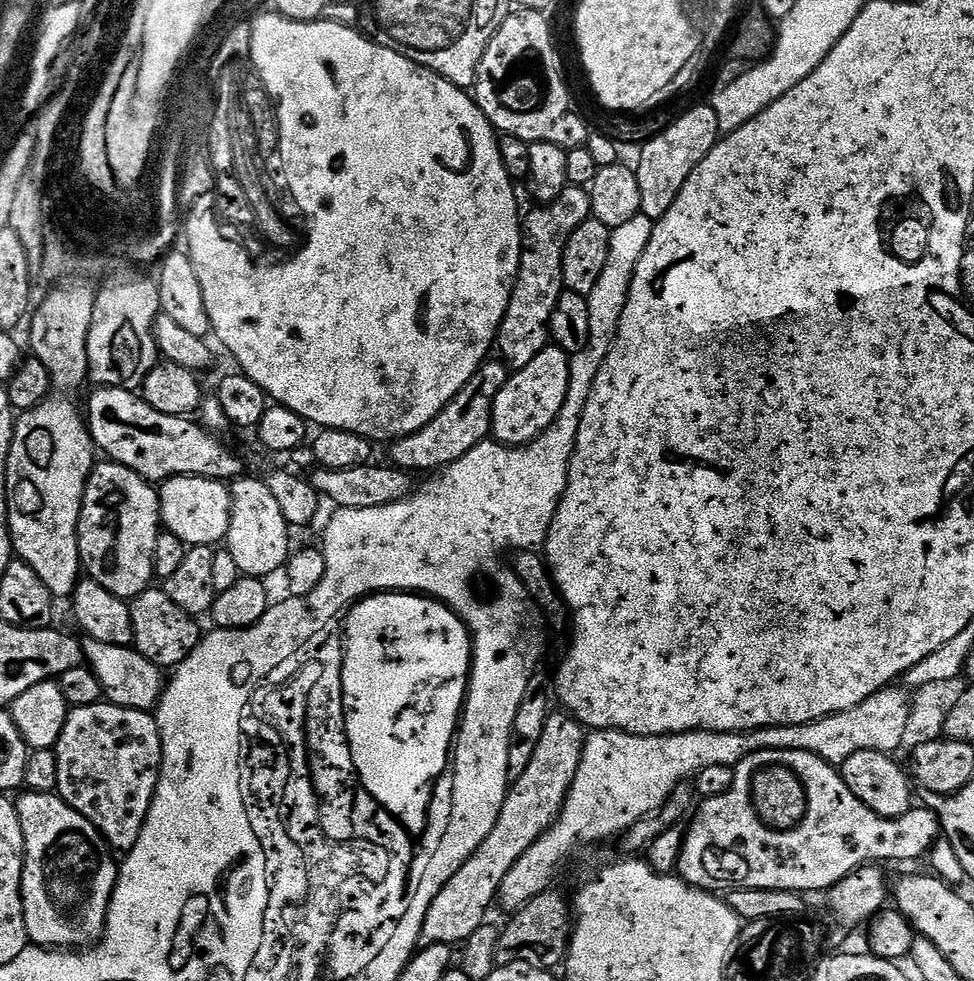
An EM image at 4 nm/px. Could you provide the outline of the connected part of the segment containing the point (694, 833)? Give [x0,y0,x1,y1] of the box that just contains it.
[678,750,942,894]

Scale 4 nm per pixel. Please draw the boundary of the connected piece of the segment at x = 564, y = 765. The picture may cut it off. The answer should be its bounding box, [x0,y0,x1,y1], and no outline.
[420,711,586,945]

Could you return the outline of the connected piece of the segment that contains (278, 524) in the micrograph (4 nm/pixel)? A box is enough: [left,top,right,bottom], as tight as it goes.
[226,475,290,578]

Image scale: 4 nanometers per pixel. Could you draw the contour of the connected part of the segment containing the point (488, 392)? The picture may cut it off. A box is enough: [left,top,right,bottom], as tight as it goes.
[388,359,510,474]

